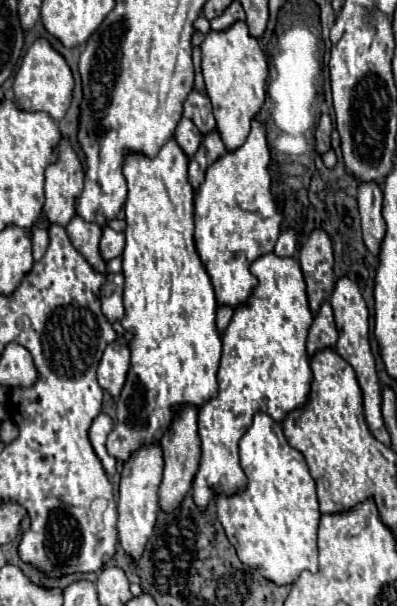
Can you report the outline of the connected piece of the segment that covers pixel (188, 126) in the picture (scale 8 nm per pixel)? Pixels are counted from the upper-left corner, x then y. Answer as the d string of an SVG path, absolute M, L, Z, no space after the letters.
M190 119L180 121L180 125L176 129L176 143L186 153L188 159L192 159L192 155L198 151L200 143L202 143L202 135L200 135L200 131L194 127L194 123Z

